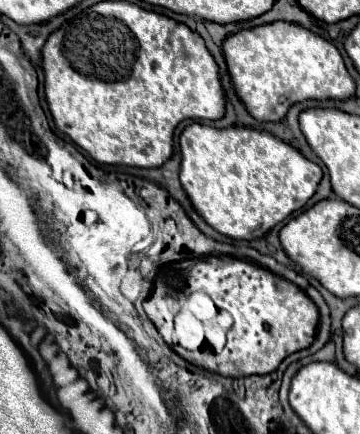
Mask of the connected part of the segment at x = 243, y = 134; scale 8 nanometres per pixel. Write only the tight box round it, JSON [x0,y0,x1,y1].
[180,123,322,239]

